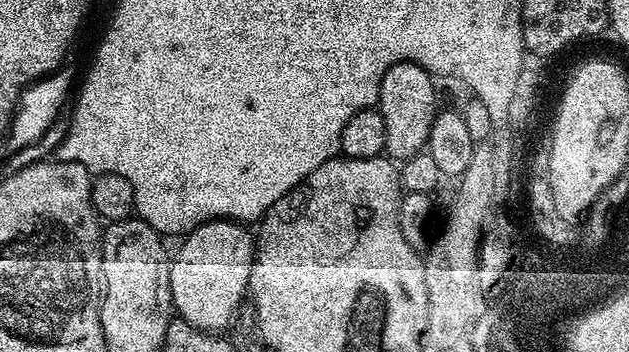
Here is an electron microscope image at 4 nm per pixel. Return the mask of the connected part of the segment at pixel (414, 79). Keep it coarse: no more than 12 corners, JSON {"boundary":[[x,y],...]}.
{"boundary":[[411,61],[384,71],[377,110],[395,162],[426,149],[435,78]]}

